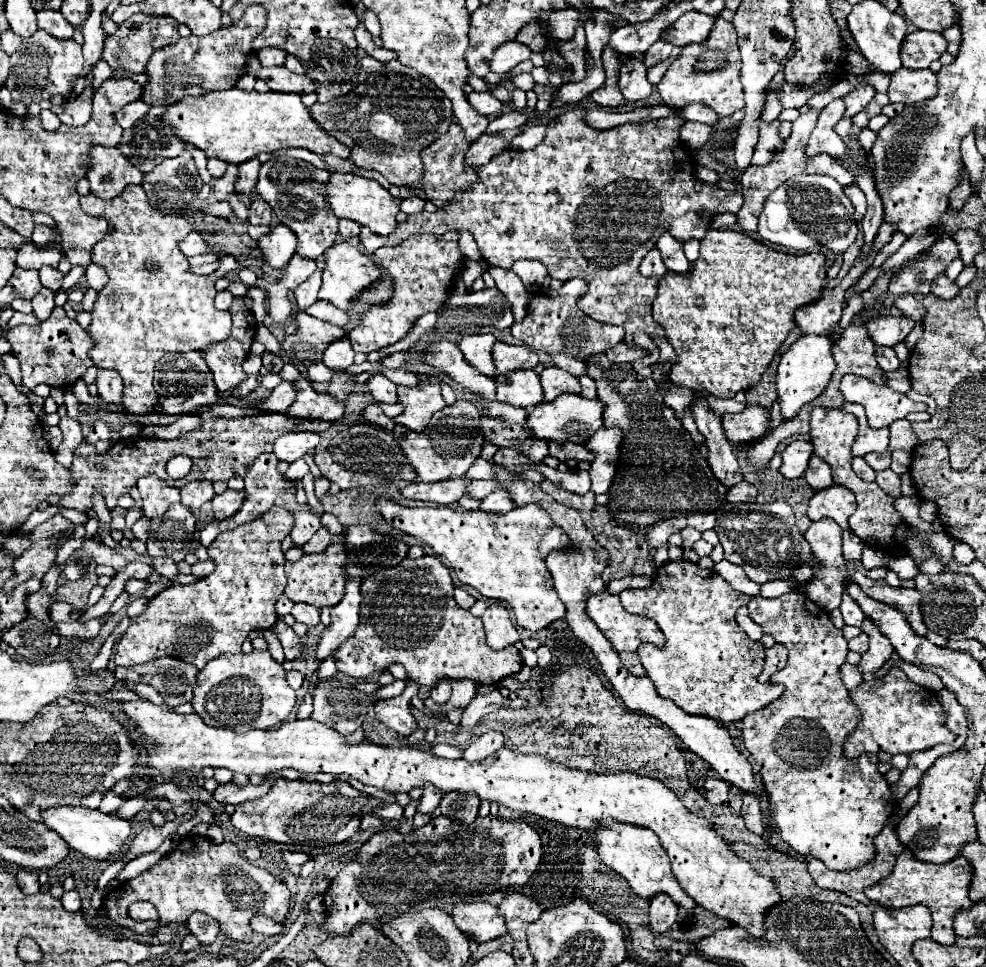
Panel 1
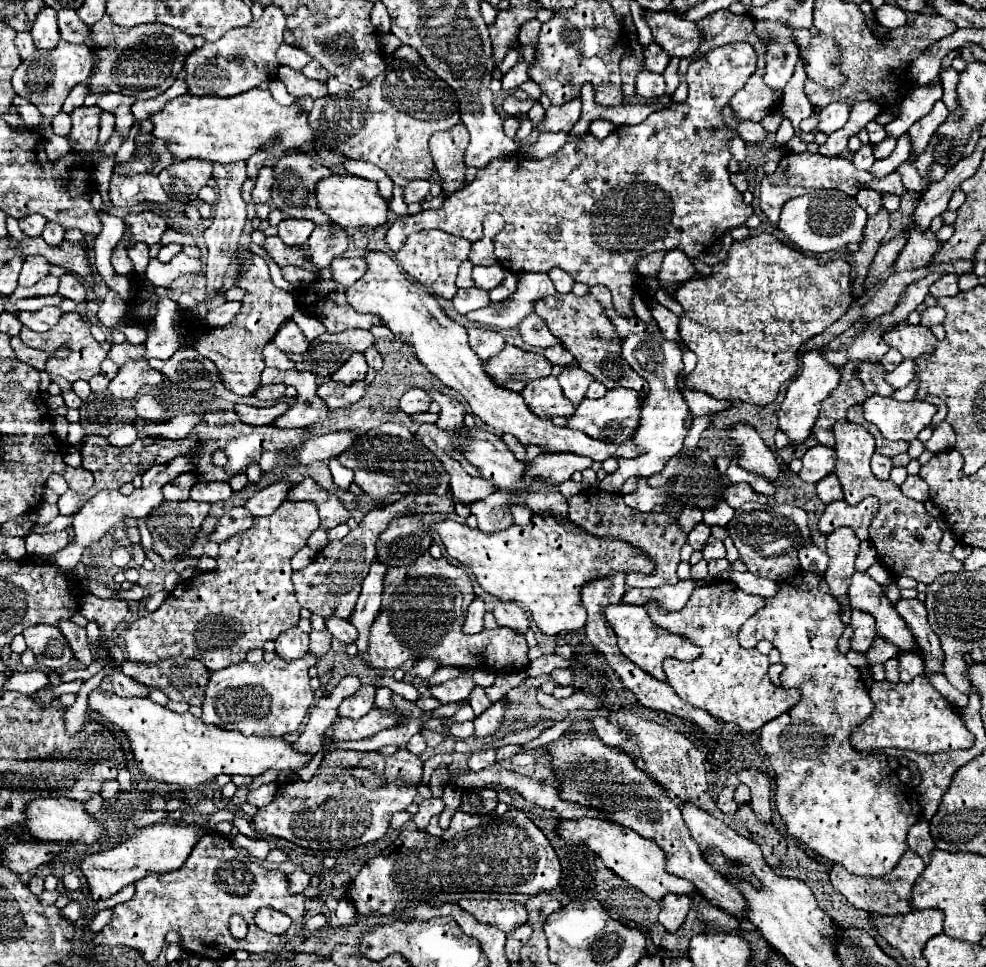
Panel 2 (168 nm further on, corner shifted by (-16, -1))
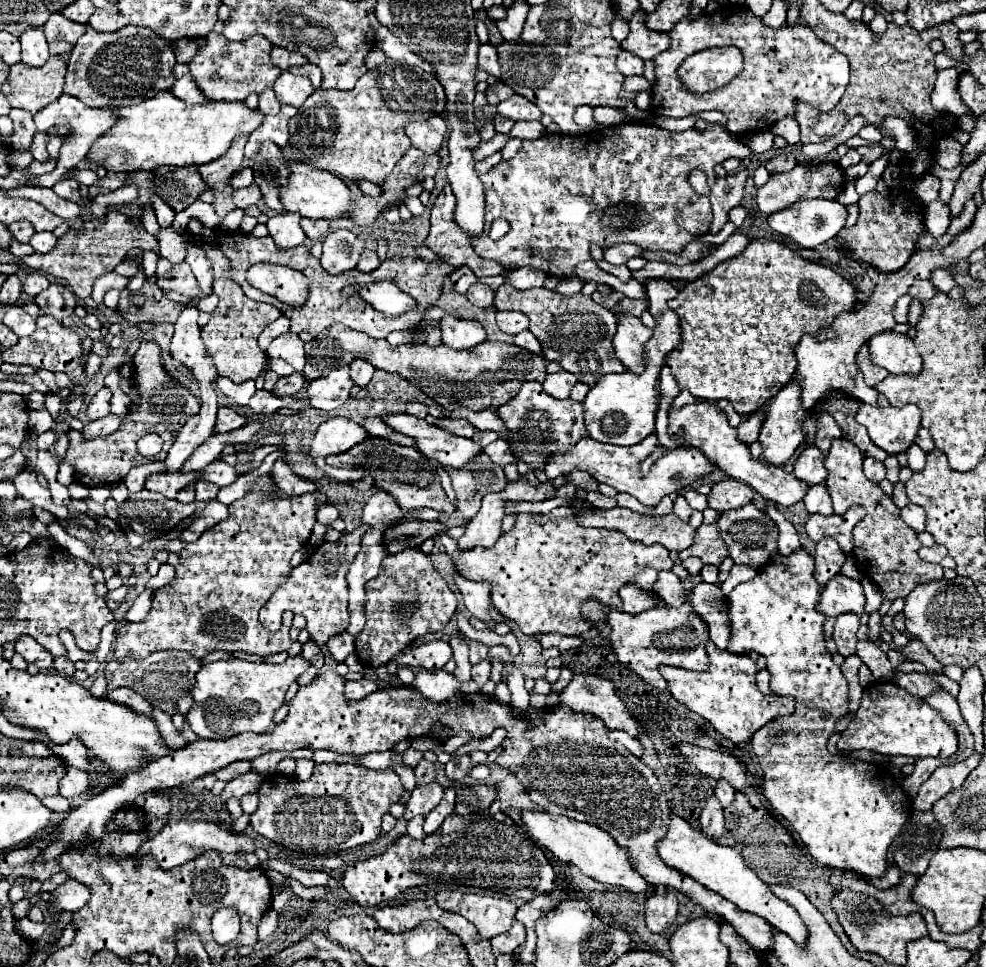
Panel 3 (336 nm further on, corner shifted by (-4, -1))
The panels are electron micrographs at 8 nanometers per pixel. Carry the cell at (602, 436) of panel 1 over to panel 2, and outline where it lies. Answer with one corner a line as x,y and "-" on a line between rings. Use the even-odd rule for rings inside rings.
654,332
632,334
628,338
624,338
622,356
640,376
644,376
644,380
649,384
650,392
648,392
644,408
642,408
642,420
640,420
640,426
638,426
638,430
632,438
632,442
636,446
646,448
646,454
640,456
640,458
632,458
632,460
624,460
624,458
618,460
618,464
620,464
618,472
608,474
600,482
600,488
606,490
606,492
618,492
630,476
660,474
664,464
680,452
682,442
688,434
688,430
684,426
684,416
690,410
688,410
688,404
682,398
680,390
678,390
678,376
684,370
682,350
678,348
678,344
672,342
672,340
666,340
662,334
654,334

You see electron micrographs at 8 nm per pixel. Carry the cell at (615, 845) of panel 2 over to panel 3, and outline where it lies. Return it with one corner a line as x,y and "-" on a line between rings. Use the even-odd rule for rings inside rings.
522,812
522,820
524,820
528,834
536,840
536,844
542,844
558,860
578,866
582,870
582,874
586,874
602,884
622,886
636,894
650,892
650,884
644,882
644,878
632,866
628,850
618,846
616,840
602,828
598,828
594,824
586,824
586,822
576,822
566,816
554,816
548,812

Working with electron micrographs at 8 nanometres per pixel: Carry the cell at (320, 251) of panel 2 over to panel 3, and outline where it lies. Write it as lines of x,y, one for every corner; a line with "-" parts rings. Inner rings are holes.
302,218
302,230
306,232
306,236
310,240
320,240
328,234
330,230
330,222
312,222
308,218

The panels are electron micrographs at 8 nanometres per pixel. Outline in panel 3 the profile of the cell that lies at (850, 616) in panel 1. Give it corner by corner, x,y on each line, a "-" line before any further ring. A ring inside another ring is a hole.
840,614
836,618
832,640
836,642
838,654
850,656
850,654
856,652
856,644
858,644
856,632
858,632
858,628
860,628
860,618
856,614

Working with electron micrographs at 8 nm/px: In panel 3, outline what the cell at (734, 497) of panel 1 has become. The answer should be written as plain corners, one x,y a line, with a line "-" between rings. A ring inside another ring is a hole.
732,478
716,482
708,494
708,506
724,512
724,510
732,510
732,508
740,508
748,502
752,502
754,490
750,486
744,486
742,482
736,482

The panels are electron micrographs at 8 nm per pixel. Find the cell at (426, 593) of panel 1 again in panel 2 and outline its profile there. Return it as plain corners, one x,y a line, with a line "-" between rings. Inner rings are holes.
428,552
410,566
410,572
404,568
388,570
384,578
382,610
370,628
370,650
358,656
380,670
400,668
410,658
436,658
440,666
480,668
496,674
524,670
528,666
524,634
500,626
476,636
466,636
462,632
466,608
474,598
470,576
462,568
452,566
446,558
434,560

